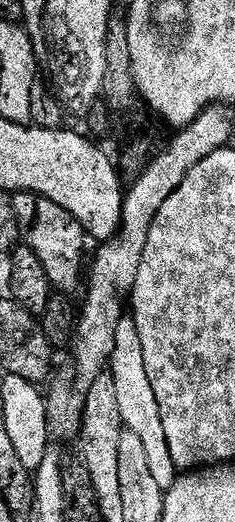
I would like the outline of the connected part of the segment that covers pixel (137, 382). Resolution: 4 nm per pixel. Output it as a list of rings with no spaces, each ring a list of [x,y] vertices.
[[[122,315],[119,326],[115,326],[115,350],[107,369],[115,378],[115,390],[119,401],[119,414],[126,429],[139,436],[147,454],[151,474],[162,490],[170,488],[179,476],[175,462],[171,462],[171,450],[167,450],[167,433],[163,430],[163,414],[159,414],[159,402],[155,402],[155,390],[151,378],[147,378],[147,365],[143,362],[143,341],[139,338],[139,326],[135,326],[132,315]]]

